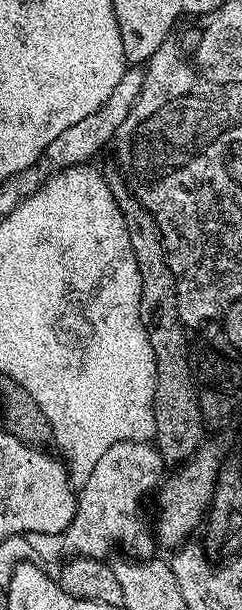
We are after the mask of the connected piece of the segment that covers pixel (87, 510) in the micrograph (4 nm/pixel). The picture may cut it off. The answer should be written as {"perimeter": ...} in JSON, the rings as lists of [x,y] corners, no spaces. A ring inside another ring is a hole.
{"perimeter":[[[123,441],[119,445],[111,445],[92,471],[91,477],[87,477],[87,485],[83,485],[77,491],[77,508],[75,517],[71,517],[71,525],[63,532],[65,550],[70,556],[83,559],[106,558],[112,547],[130,547],[133,550],[132,558],[144,561],[154,558],[158,554],[159,544],[155,538],[154,528],[145,520],[145,495],[152,496],[160,488],[163,482],[163,464],[161,455],[157,452],[152,442],[136,443],[135,441]]]}

